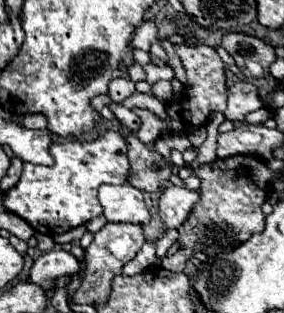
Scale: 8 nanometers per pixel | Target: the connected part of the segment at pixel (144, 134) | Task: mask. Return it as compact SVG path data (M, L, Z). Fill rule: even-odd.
M178 25L178 33L186 39L186 43L174 43L174 51L186 69L186 85L182 89L182 97L166 103L166 117L164 119L156 117L148 109L132 109L132 113L140 119L140 127L138 127L138 131L130 131L126 125L120 123L120 137L124 141L128 141L130 137L136 137L142 143L154 143L158 137L172 135L172 133L174 135L190 135L192 131L206 127L212 113L226 109L228 91L226 91L226 73L224 73L222 59L218 57L218 53L212 47L200 43L194 37L192 29L188 29L186 25Z

